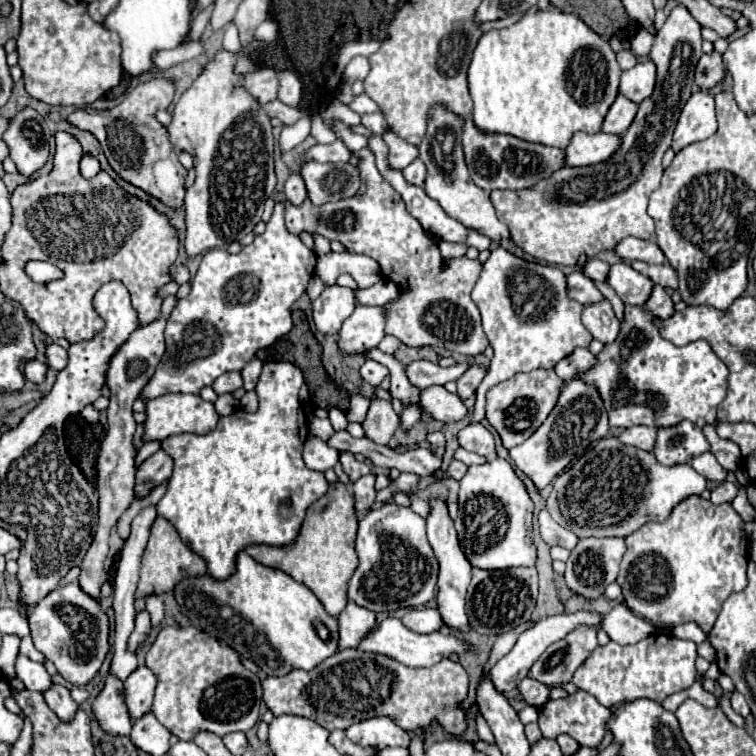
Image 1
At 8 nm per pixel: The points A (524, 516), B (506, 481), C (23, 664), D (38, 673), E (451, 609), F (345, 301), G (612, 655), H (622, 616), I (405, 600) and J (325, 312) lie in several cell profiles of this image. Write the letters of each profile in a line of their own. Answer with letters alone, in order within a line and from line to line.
A B
C D
E
F J
G
H
I

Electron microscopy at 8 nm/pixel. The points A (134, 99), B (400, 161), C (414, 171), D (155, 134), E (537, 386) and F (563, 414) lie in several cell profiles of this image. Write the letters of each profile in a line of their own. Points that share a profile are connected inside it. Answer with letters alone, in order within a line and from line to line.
A D
B
C
E
F

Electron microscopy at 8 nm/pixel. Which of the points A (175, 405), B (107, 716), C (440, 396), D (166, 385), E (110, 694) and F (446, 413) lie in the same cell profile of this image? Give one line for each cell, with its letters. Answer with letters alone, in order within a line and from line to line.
A
B E
C F
D

